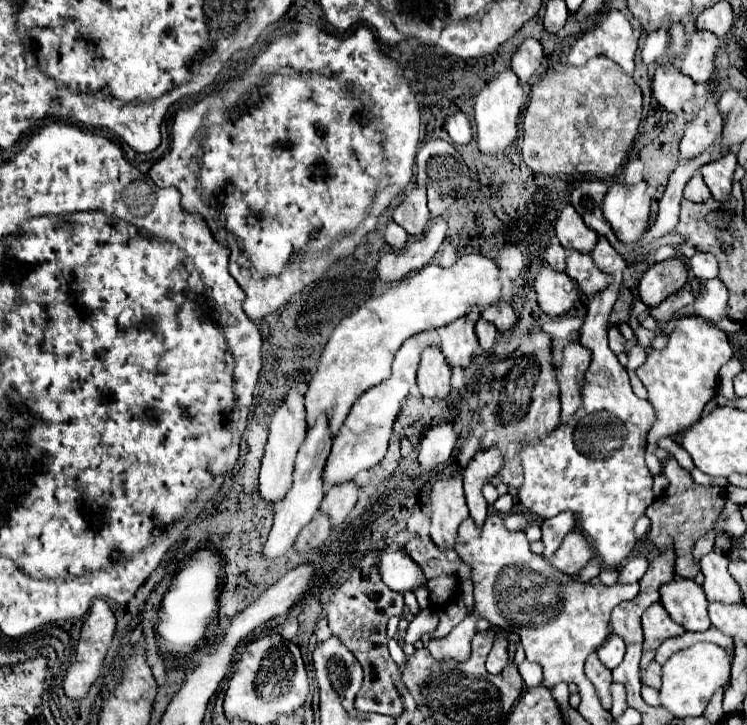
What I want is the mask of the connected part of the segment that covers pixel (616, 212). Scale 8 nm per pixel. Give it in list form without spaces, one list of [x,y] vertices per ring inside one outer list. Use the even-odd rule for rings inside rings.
[[[647,181],[637,185],[613,183],[603,197],[601,211],[611,223],[615,235],[625,243],[633,243],[641,237],[649,223],[651,195],[647,191]]]

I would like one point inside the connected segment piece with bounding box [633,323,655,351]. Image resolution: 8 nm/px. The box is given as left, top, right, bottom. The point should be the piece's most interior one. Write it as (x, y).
(644, 337)

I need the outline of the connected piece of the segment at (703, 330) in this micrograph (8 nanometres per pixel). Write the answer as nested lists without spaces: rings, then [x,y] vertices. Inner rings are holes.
[[[683,317],[675,321],[675,329],[669,335],[669,345],[661,351],[651,351],[647,361],[635,371],[635,375],[641,379],[641,383],[645,385],[647,393],[649,393],[649,403],[655,409],[655,423],[651,425],[651,431],[647,435],[649,439],[649,447],[657,447],[657,441],[661,437],[673,437],[681,431],[685,431],[687,427],[691,427],[695,421],[701,419],[701,413],[705,409],[705,405],[715,397],[715,387],[717,387],[717,375],[719,369],[731,359],[731,343],[725,331],[713,327],[709,321],[701,319],[701,317]]]

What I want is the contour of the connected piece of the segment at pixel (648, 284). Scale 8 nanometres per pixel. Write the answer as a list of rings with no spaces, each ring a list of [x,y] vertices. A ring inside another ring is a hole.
[[[673,257],[651,265],[639,281],[639,297],[645,305],[655,307],[687,283],[687,267],[681,259]]]

